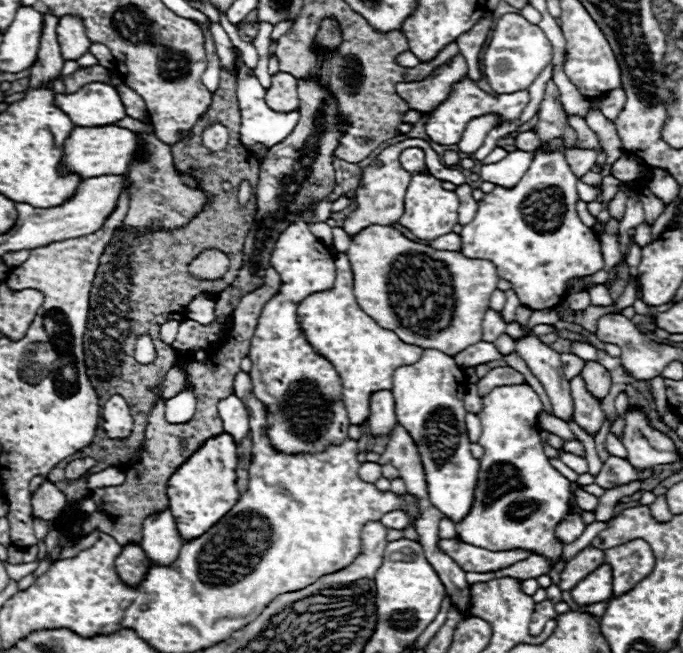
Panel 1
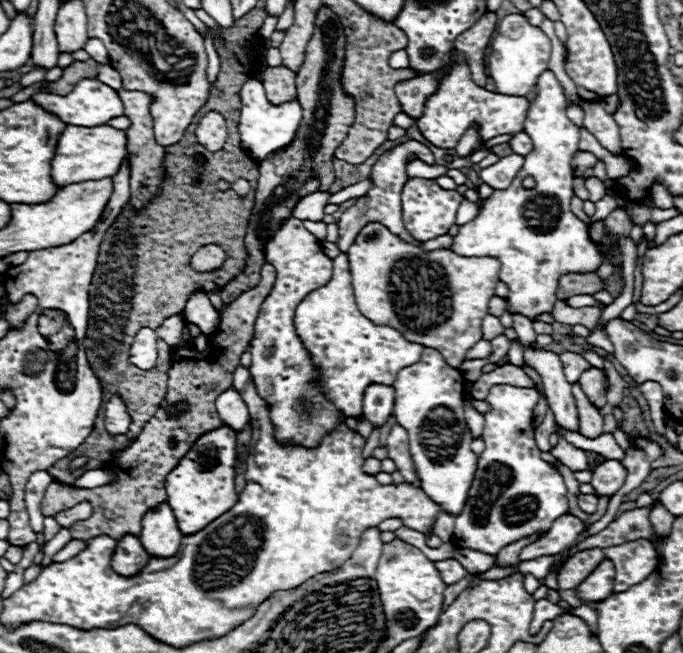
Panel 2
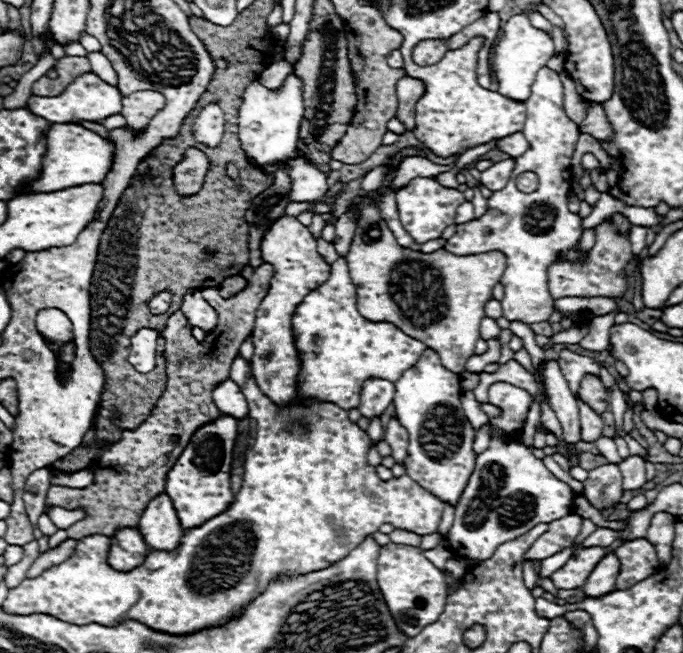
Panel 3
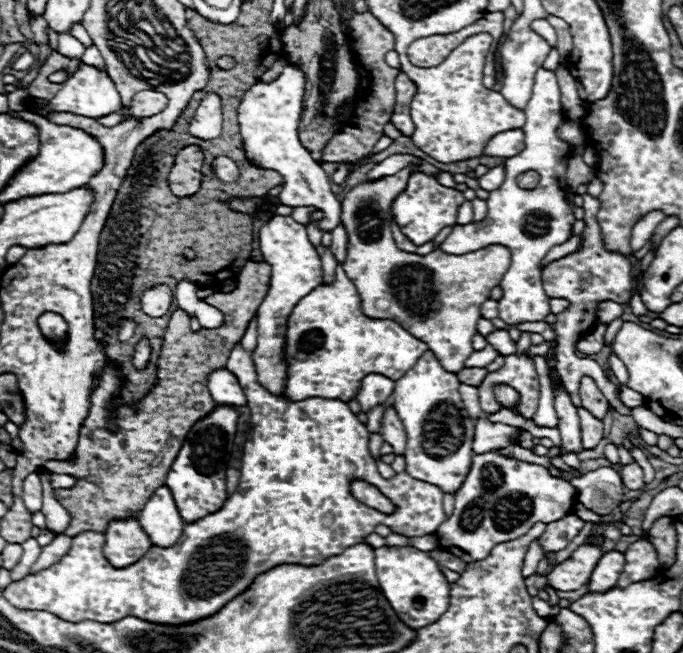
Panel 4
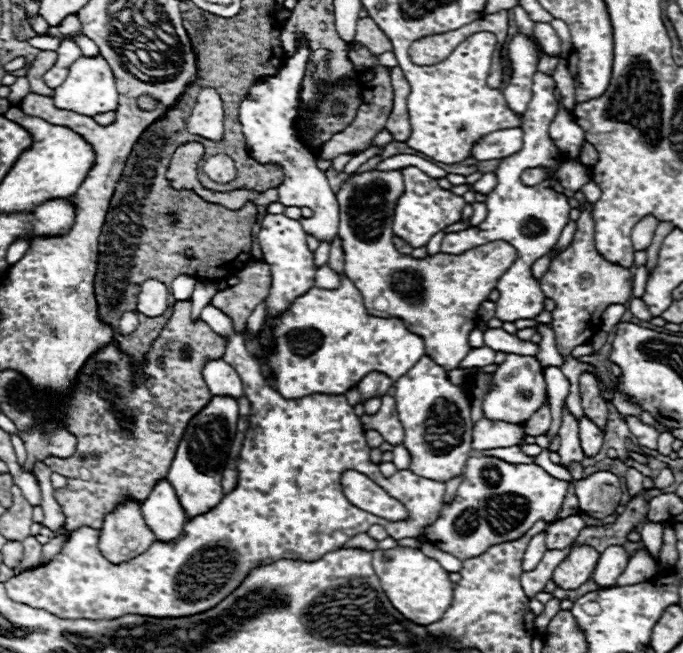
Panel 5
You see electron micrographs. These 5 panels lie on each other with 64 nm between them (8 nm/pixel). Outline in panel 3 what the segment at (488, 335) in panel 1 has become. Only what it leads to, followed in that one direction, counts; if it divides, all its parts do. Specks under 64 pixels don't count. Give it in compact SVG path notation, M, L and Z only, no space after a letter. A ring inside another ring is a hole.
M482 318L482 322L480 322L480 336L482 338L496 338L498 334L502 332L502 328L496 324L496 320L494 318Z

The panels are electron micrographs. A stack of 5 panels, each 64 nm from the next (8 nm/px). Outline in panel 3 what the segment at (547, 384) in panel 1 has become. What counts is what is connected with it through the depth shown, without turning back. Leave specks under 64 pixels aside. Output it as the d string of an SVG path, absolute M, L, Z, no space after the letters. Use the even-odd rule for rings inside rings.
M546 360L542 364L542 376L546 384L548 404L554 410L558 422L562 424L564 438L572 444L580 440L580 420L578 420L578 406L576 398L562 376L562 370L556 360Z

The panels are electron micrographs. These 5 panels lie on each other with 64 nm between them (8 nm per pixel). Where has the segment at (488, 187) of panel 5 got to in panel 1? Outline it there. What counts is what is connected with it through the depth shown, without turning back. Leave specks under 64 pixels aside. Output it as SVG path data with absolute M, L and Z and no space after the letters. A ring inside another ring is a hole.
M514 150L510 152L504 160L494 162L494 164L482 164L482 172L480 178L486 182L494 182L500 186L514 186L524 172L528 170L530 162L534 160L536 152L522 152L522 150Z

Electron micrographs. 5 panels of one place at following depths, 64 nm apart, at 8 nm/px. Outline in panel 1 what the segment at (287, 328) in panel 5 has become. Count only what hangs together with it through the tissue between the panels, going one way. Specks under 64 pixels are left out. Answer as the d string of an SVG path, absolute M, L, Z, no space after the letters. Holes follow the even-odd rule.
M336 254L336 286L324 294L312 294L300 304L298 318L308 342L328 358L344 384L344 404L350 422L360 426L370 416L370 396L376 390L392 390L392 374L398 366L418 362L422 348L402 342L392 330L376 324L356 302L354 274L346 254Z

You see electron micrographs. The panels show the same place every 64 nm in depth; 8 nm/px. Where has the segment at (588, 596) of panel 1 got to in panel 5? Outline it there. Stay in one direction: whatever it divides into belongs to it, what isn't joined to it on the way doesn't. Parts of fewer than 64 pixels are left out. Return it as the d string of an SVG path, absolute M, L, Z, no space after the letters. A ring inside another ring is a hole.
M610 546L610 548L606 548L602 552L596 568L594 568L592 580L598 586L602 586L602 588L616 586L616 578L624 572L626 562L628 562L628 552L622 546Z

